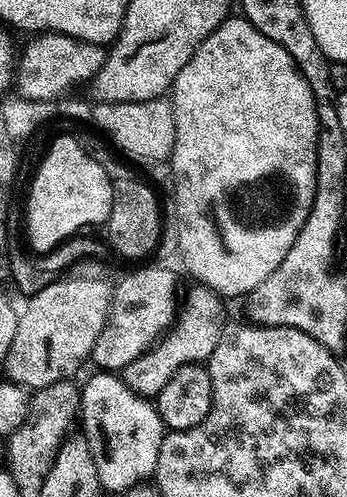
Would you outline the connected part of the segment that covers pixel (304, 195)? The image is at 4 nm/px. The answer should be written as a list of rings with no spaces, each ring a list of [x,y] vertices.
[[[229,17],[224,20],[206,41],[190,57],[190,61],[178,73],[178,77],[172,82],[170,88],[170,102],[172,112],[174,113],[174,149],[170,160],[173,167],[176,186],[174,195],[176,195],[176,243],[180,246],[180,255],[184,258],[184,263],[188,266],[188,271],[193,275],[197,284],[209,287],[211,291],[216,292],[221,297],[228,295],[247,296],[290,253],[294,245],[294,237],[306,225],[306,221],[312,212],[314,197],[316,196],[316,150],[318,149],[318,133],[320,132],[320,122],[316,112],[316,98],[306,85],[306,77],[297,69],[295,61],[278,45],[278,41],[270,41],[266,33],[262,33],[254,24],[243,17]]]

